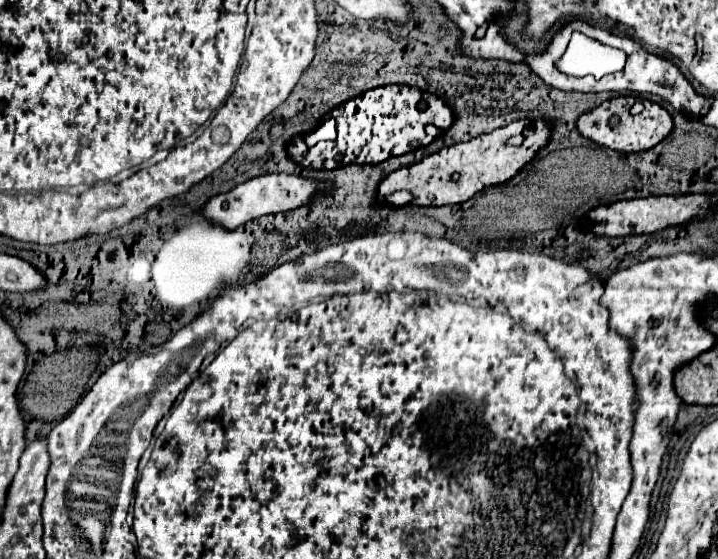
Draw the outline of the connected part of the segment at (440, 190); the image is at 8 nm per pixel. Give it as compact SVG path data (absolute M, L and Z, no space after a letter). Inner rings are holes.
M511 123L509 127L501 127L501 131L485 133L467 143L457 143L451 147L443 147L441 151L425 157L423 161L403 167L387 175L379 187L377 195L389 195L399 189L413 193L411 205L455 205L463 203L481 191L481 185L495 185L511 179L527 161L533 159L539 147L543 147L549 139L549 131L541 127L541 123Z

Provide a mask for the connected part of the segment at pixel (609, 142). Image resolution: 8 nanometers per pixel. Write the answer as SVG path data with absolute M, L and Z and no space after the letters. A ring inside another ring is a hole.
M613 97L609 101L603 101L599 107L595 107L593 111L589 113L583 113L579 119L577 119L577 129L583 137L591 139L593 143L597 145L603 145L603 147L609 147L613 151L623 151L623 153L635 153L635 151L645 151L645 149L651 149L655 147L661 139L665 139L669 135L669 131L673 129L673 119L671 115L659 107L657 103L651 103L651 101L645 101L645 109L643 113L639 115L631 115L629 113L629 107L635 99L633 97ZM611 115L619 115L621 117L621 123L617 127L609 127L607 119Z

